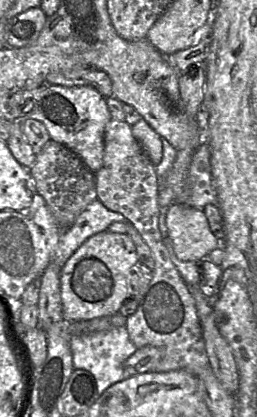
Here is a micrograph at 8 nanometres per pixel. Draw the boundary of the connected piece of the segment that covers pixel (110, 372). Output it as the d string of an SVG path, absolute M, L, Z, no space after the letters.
M126 326L91 334L71 335L69 344L74 369L83 369L92 374L98 395L101 395L111 385L127 378L123 368L124 362L137 350L129 338Z

